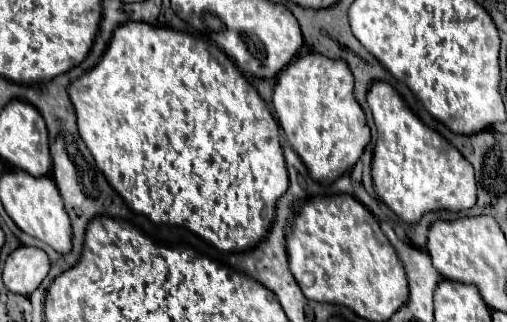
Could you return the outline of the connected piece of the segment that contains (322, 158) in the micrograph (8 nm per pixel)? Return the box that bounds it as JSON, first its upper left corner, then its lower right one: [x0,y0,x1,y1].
[273,53,371,183]

